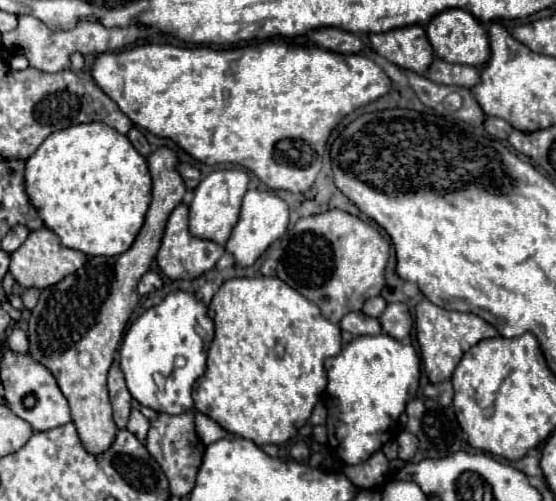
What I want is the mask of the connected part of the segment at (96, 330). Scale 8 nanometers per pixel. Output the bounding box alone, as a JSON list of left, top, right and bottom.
[27,149,185,455]

